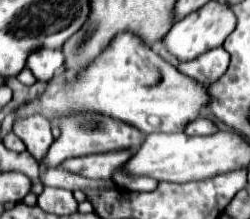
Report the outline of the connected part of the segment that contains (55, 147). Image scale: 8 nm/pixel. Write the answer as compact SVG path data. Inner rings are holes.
M82 115L82 117L66 117L58 119L60 125L60 137L50 145L48 153L40 161L42 167L58 167L66 159L80 157L80 155L90 155L90 153L104 153L104 151L114 151L114 149L138 149L142 143L142 133L134 129L132 125L126 125L122 121L114 121L110 117L102 115Z

